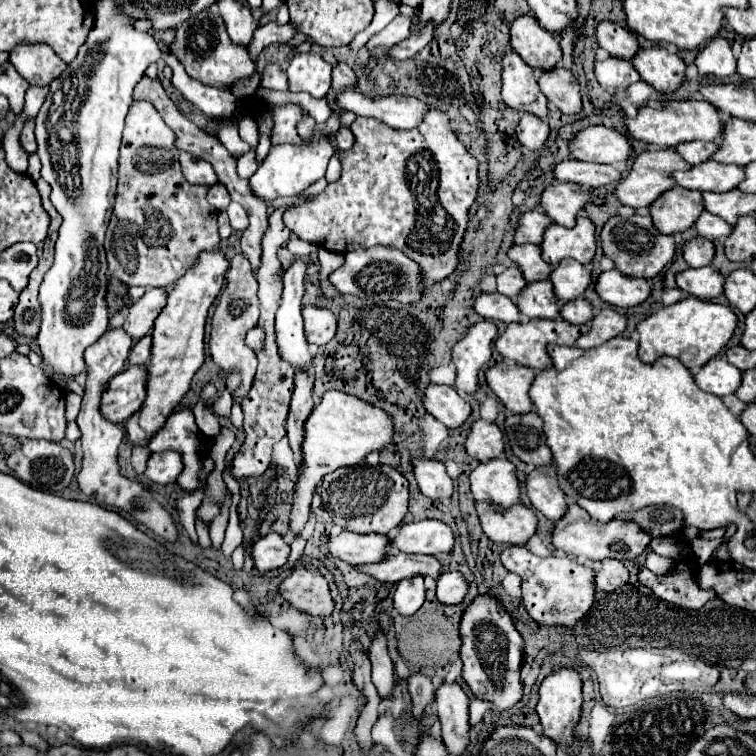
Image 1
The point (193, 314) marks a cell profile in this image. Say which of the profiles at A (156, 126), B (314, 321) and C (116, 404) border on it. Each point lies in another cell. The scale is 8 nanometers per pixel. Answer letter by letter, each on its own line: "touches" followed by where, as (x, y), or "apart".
A: touches (195, 260)
B: apart
C: touches (145, 394)

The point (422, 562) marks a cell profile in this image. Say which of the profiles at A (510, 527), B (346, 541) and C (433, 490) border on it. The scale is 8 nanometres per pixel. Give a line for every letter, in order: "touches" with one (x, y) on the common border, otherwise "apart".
A: apart
B: touches (372, 562)
C: apart

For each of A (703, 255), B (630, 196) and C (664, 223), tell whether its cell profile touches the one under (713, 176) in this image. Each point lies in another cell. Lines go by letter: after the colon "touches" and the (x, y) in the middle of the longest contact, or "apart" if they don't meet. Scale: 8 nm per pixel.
A: apart
B: touches (678, 170)
C: touches (687, 188)

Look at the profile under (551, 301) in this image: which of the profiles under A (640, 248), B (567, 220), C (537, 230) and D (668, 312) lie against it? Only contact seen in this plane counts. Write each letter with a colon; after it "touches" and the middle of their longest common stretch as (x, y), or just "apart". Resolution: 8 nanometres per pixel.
A: apart
B: apart
C: apart
D: apart

